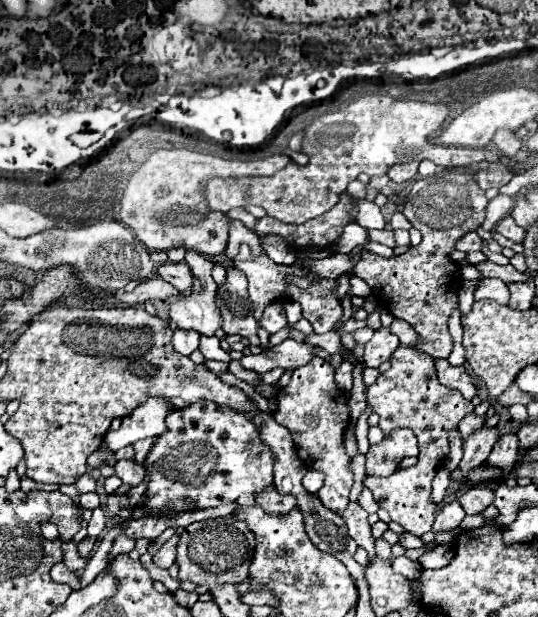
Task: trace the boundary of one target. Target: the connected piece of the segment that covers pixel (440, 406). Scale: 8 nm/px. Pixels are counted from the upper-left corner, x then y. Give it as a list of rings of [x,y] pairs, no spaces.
[[[400,345],[394,351],[390,363],[392,367],[386,373],[380,373],[376,383],[366,389],[368,407],[380,417],[378,425],[386,435],[400,427],[412,429],[418,437],[420,455],[414,467],[398,469],[394,475],[388,477],[366,477],[364,485],[372,491],[378,505],[390,513],[392,521],[400,523],[404,531],[420,537],[422,533],[432,531],[432,523],[436,517],[438,505],[430,499],[430,483],[450,453],[448,435],[452,429],[458,429],[458,423],[466,415],[474,413],[474,405],[472,401],[466,401],[456,389],[444,387],[438,381],[434,357],[430,357],[428,353],[418,353],[416,347]]]

